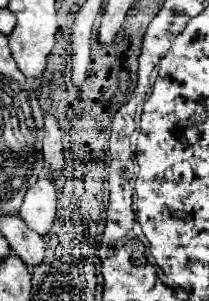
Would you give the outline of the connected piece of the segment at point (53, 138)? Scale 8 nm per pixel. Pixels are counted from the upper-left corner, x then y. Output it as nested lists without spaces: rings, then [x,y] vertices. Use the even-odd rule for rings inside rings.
[[[55,117],[45,119],[45,139],[43,139],[43,157],[51,171],[63,169],[63,139],[61,129]]]

